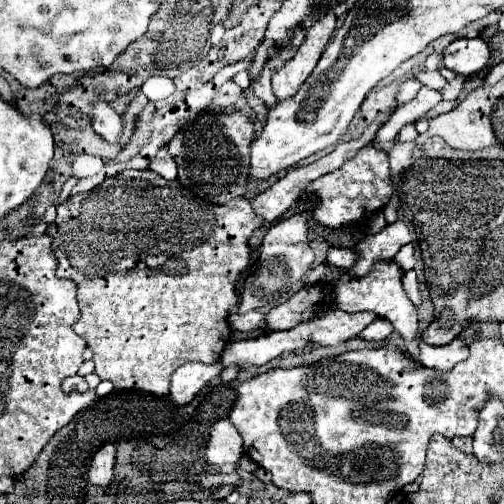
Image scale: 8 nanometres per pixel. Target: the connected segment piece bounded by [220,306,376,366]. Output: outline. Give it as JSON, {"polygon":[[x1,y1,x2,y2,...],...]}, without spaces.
{"polygon":[[328,308,324,312,320,312,318,316,310,318,308,322,298,324,292,330,274,331,270,334,264,334,260,338,250,338,250,340,238,340,238,342,228,342,226,348,222,350,222,364,230,366,230,364,266,364,270,360,280,356,283,352,296,352,303,350,308,344,322,344,322,346,336,346,340,342,346,342,350,338,356,338,370,322,374,322,374,312,358,312,358,314,348,314,336,308]]}

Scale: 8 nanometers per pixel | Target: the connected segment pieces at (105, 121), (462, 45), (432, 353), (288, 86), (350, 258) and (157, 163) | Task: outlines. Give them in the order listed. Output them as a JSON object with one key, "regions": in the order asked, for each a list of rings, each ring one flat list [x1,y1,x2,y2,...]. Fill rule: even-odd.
{"regions":[[[96,100,92,114,92,128,108,142,116,142,122,136,122,118,110,108,108,102]],[[458,38,444,50,444,66,466,78,484,70,490,60,490,48,482,38]],[[456,338,454,342,446,344,446,346,430,346,426,342,420,342,420,356,410,356,406,354,410,360,420,362,422,366,430,366,430,368,438,368,438,370,450,370,454,368,458,362,468,358,468,346,464,340]],[[326,14,312,24,312,28,306,34,306,40,296,50,296,54,288,62,284,62,284,66,276,70,272,76,272,86,278,100,284,100,298,92,300,84,316,68,334,30,336,30,336,16,332,14]],[[332,246,326,254,326,262,334,268,340,268,340,270,346,270,350,268,350,264,354,264,356,260,356,252,352,248,336,248]],[[160,148,158,154,154,156,154,160,148,164,148,168,160,176,164,176,166,180,174,180,176,178,176,164,172,160,172,156,166,152,166,148]]]}

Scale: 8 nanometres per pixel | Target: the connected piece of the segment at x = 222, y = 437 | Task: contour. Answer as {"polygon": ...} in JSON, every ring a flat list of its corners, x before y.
{"polygon":[[228,418,218,420,212,426,210,440,206,446,206,462,218,472,232,472,244,454,242,436,230,424]]}

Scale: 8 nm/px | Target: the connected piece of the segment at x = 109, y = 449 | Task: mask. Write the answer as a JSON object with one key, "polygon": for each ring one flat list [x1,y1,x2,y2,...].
{"polygon":[[104,444,90,460,88,480,96,486,108,486,114,478,114,458,116,458,116,446]]}

